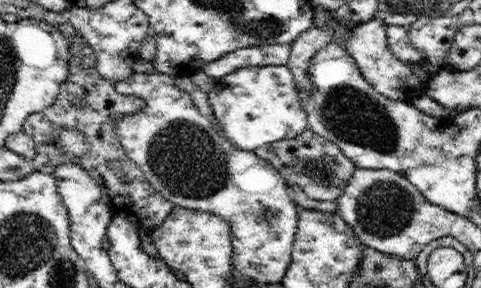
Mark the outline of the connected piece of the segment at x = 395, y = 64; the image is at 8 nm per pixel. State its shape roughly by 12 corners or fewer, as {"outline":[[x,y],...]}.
{"outline":[[358,22],[346,49],[366,81],[393,101],[412,103],[433,73],[397,59],[386,23]]}

